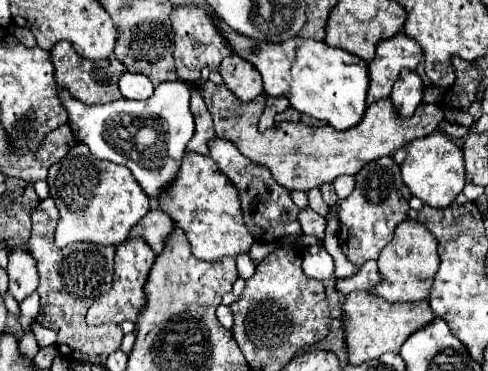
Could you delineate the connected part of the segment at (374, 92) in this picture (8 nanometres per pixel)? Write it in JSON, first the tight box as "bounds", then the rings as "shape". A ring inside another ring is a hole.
{"bounds":[369,32,423,104],"shape":[[[399,32],[391,38],[385,38],[377,44],[377,54],[369,64],[369,104],[389,98],[395,80],[403,68],[417,70],[419,62],[423,60],[421,46],[409,38],[407,34]]]}

